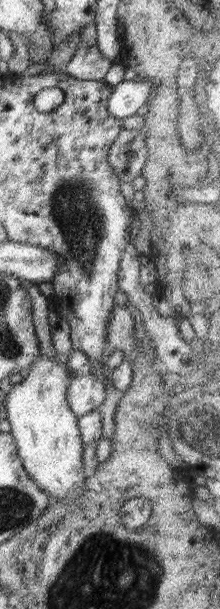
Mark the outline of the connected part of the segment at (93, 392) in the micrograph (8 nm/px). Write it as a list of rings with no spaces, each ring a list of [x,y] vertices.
[[[82,370],[71,373],[69,381],[68,404],[78,417],[97,410],[105,401],[105,385],[95,374]]]

